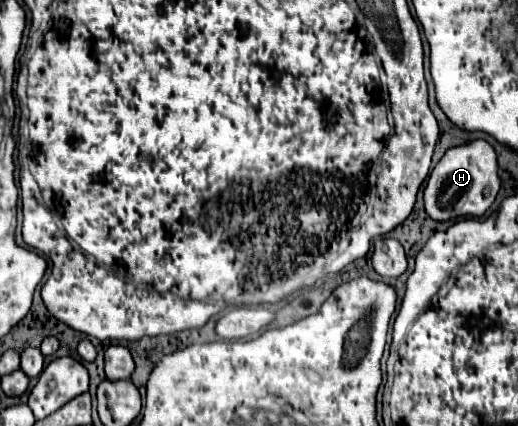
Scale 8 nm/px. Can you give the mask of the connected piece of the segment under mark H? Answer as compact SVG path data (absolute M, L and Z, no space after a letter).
M471 140L453 146L433 168L425 186L425 210L433 220L449 220L457 216L483 216L501 188L499 162L487 140Z

